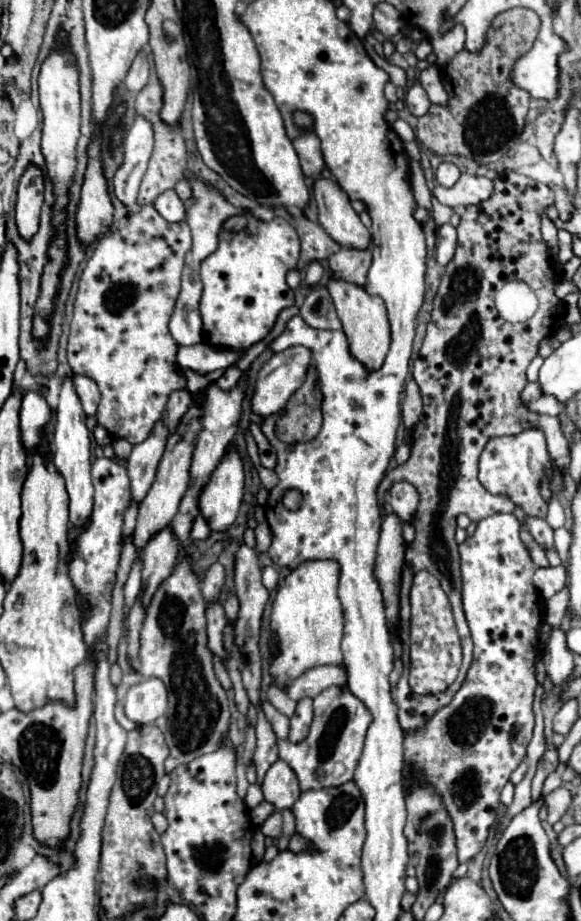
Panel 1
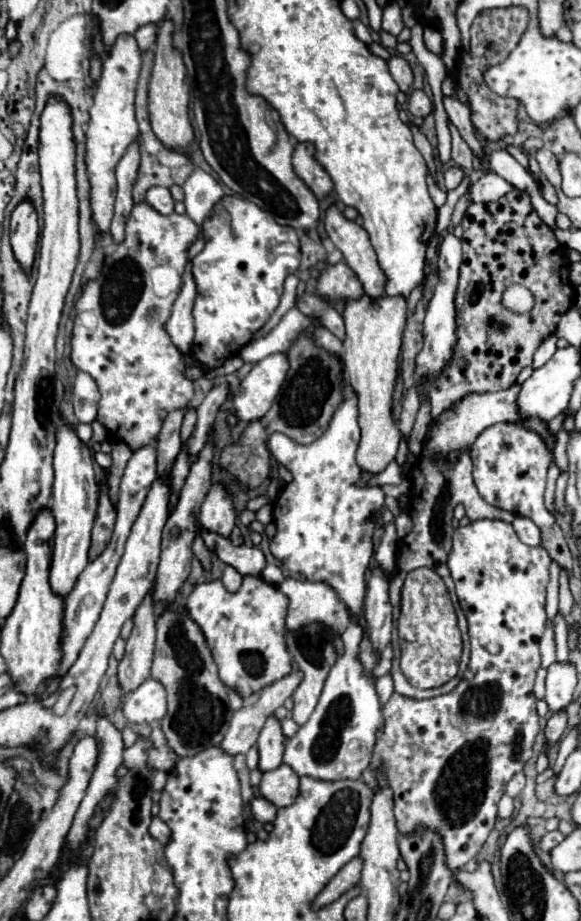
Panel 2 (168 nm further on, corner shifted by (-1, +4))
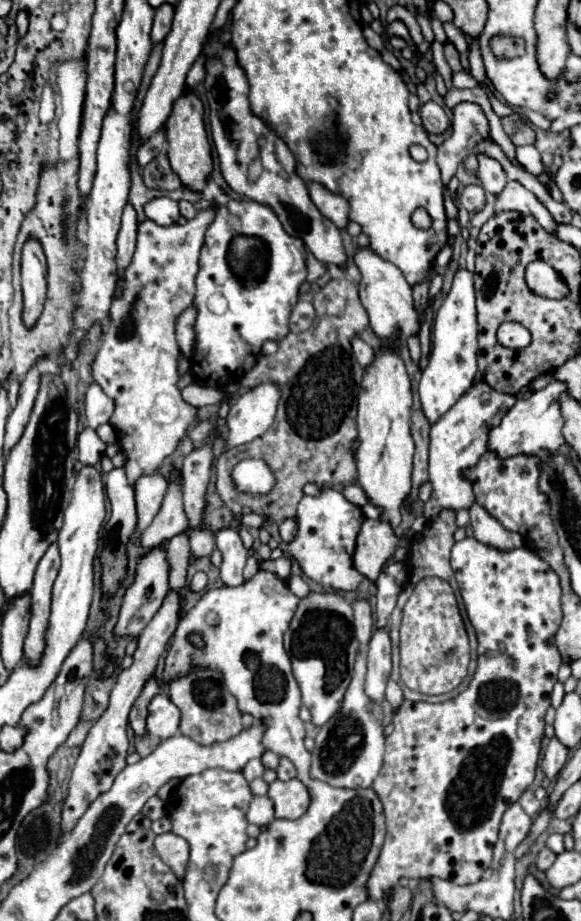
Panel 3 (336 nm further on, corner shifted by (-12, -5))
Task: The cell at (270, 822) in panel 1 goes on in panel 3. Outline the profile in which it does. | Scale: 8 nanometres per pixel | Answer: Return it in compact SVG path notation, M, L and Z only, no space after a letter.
M253 796L249 810L247 810L247 820L251 824L265 826L273 818L275 818L275 812L273 812L273 802L269 800L269 796Z

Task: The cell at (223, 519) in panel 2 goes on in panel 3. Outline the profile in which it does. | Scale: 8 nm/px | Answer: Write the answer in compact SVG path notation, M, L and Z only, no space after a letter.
M223 528L217 532L217 548L223 554L221 564L221 580L225 586L241 586L245 582L243 578L243 566L247 562L247 550L237 534L237 530Z

